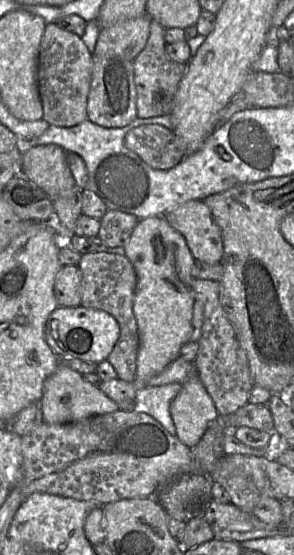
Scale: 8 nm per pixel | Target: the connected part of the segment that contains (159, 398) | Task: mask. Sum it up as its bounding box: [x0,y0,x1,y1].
[134,384,183,435]

